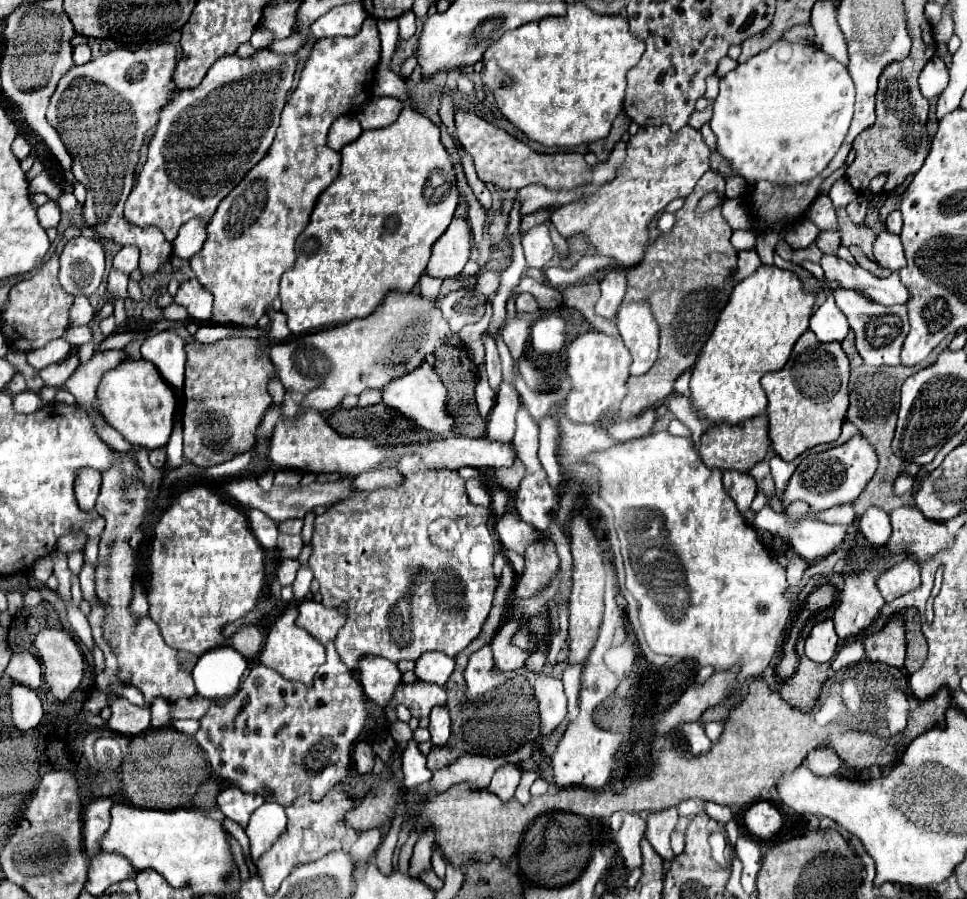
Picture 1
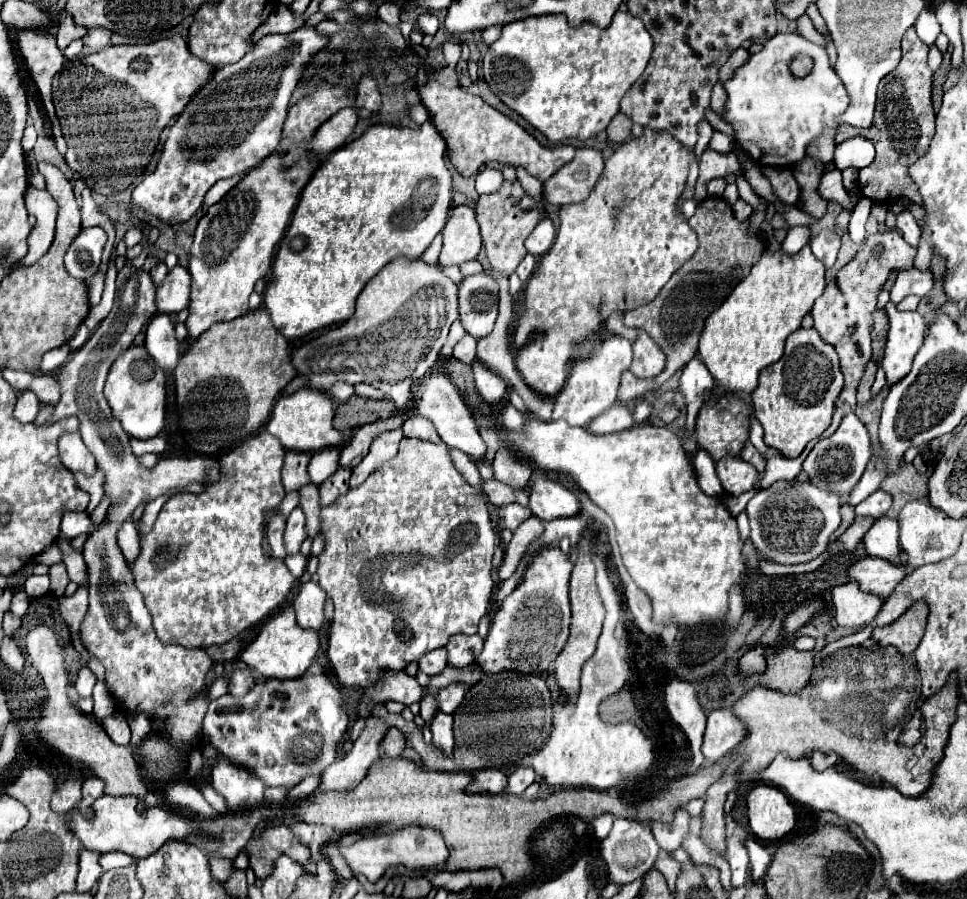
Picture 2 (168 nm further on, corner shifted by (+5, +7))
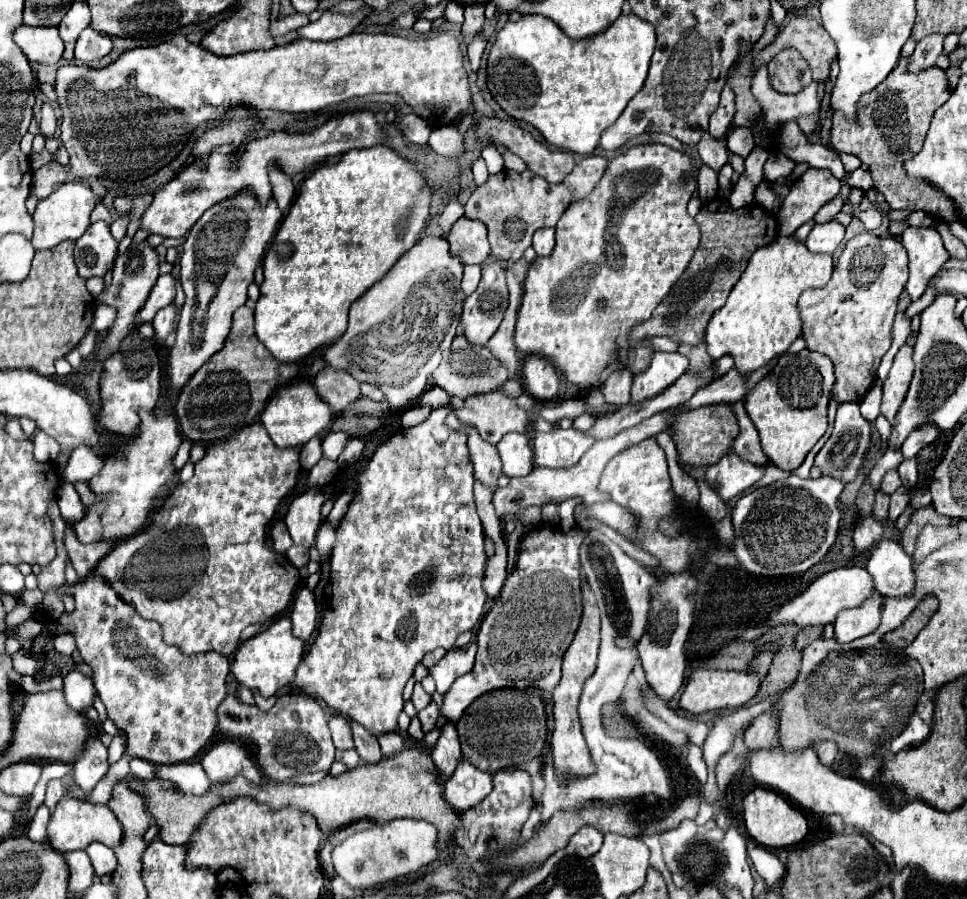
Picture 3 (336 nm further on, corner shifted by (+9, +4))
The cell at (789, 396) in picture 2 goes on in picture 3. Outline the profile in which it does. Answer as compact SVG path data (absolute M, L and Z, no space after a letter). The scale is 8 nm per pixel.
M807 348L799 354L785 354L773 370L775 382L767 376L745 396L747 412L759 428L761 446L767 458L781 470L793 472L827 430L827 404L835 382L833 364Z

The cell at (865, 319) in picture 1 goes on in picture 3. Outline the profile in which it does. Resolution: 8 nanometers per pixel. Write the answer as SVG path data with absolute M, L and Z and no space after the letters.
M909 226L901 234L901 242L909 254L909 282L907 292L911 300L921 298L929 280L951 258L935 228Z

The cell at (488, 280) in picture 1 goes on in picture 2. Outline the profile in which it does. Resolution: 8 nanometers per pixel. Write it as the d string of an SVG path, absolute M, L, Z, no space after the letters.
M503 183L503 187L491 195L481 195L475 207L477 221L481 225L481 237L483 247L487 253L487 259L491 263L491 269L503 275L511 275L515 267L525 257L523 241L533 231L537 221L541 221L541 213L537 203L523 191L519 183Z

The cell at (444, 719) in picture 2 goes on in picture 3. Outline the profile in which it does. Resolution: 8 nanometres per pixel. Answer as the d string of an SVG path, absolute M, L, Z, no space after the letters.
M451 722L443 726L441 738L439 738L439 742L435 744L435 748L431 752L431 758L435 762L435 770L437 770L439 780L441 782L449 780L453 776L457 764L459 764L459 758L461 758L459 736L457 736L457 730Z

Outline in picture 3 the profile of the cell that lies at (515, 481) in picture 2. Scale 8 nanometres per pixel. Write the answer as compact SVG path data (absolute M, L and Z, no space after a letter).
M509 432L497 444L499 456L503 460L503 474L513 476L527 476L533 470L533 450L529 444L527 434L513 434Z

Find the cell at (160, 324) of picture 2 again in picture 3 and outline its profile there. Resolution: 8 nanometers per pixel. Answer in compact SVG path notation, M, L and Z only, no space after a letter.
M169 304L165 308L161 308L161 312L157 312L155 320L153 320L153 328L155 328L155 338L157 340L165 340L167 334L173 330L173 322L177 316L177 306Z

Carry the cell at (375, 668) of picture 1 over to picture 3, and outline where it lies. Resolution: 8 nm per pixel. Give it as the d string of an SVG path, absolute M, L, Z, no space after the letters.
M419 682L415 684L415 690L413 690L413 696L411 696L411 700L413 700L413 704L415 704L417 712L419 712L419 710L423 710L425 706L429 706L429 704L433 702L431 694L427 694Z

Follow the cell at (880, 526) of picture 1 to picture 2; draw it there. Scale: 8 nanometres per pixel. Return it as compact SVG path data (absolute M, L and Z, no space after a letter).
M881 517L875 519L871 529L863 537L865 541L865 551L871 557L879 557L891 563L901 563L903 559L901 549L899 549L899 525L891 517Z

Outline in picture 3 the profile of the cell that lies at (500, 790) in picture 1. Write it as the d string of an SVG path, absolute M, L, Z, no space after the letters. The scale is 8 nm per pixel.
M461 760L455 774L445 782L443 798L457 812L473 808L491 792L491 778L493 776L489 772Z

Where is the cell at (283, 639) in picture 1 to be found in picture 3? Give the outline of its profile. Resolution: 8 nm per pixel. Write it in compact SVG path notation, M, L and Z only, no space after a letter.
M287 616L275 620L267 630L261 634L245 640L231 662L231 672L239 684L243 684L249 690L257 690L261 696L271 698L275 696L283 686L287 686L293 680L293 672L297 664L303 658L303 640L297 640L291 634L291 620Z

